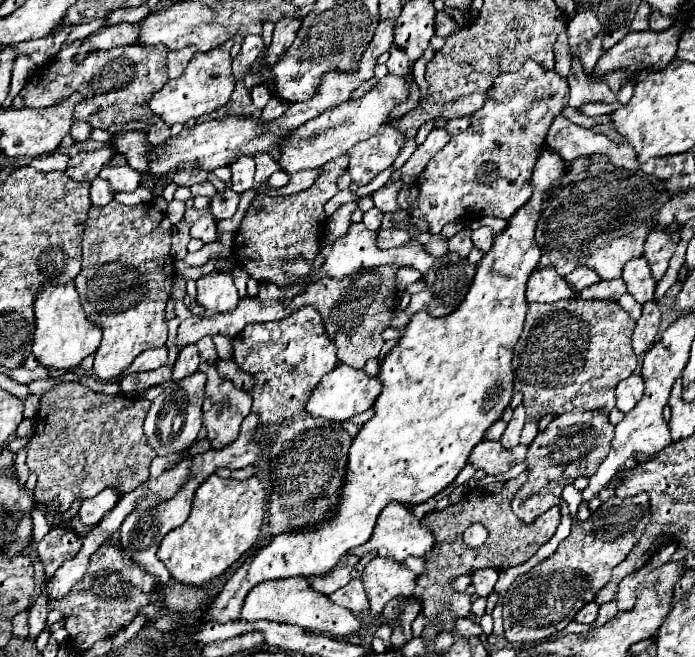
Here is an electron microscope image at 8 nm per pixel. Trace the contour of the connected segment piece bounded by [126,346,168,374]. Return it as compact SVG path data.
M162 346L162 348L150 348L150 350L142 352L142 354L134 360L134 364L128 368L126 374L160 368L160 366L166 364L166 360L168 360L168 348L166 348L166 346Z

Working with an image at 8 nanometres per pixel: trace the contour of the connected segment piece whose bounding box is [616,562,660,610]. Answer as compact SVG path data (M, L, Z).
M656 562L656 564L646 564L646 566L642 566L640 570L636 570L634 574L630 574L630 576L626 576L622 582L620 582L620 590L618 590L618 594L616 594L616 600L618 600L618 608L620 610L632 610L634 608L634 602L636 602L636 588L638 588L638 584L644 580L644 576L648 574L648 572L652 572L654 568L658 568L660 564Z

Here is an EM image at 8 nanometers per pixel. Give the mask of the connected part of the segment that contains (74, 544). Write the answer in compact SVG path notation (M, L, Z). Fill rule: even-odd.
M52 528L38 544L38 556L44 564L44 572L52 574L64 562L76 556L82 538L72 528Z

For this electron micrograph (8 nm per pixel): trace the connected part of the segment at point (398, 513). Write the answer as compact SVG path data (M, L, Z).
M388 504L388 508L384 508L384 512L380 512L380 520L376 522L376 532L372 534L372 540L368 540L368 544L362 544L360 548L354 548L352 554L356 556L364 556L370 550L376 550L378 556L382 558L392 558L396 562L404 562L408 556L416 556L416 558L426 558L432 550L434 550L434 534L424 528L420 524L420 520L402 504Z

